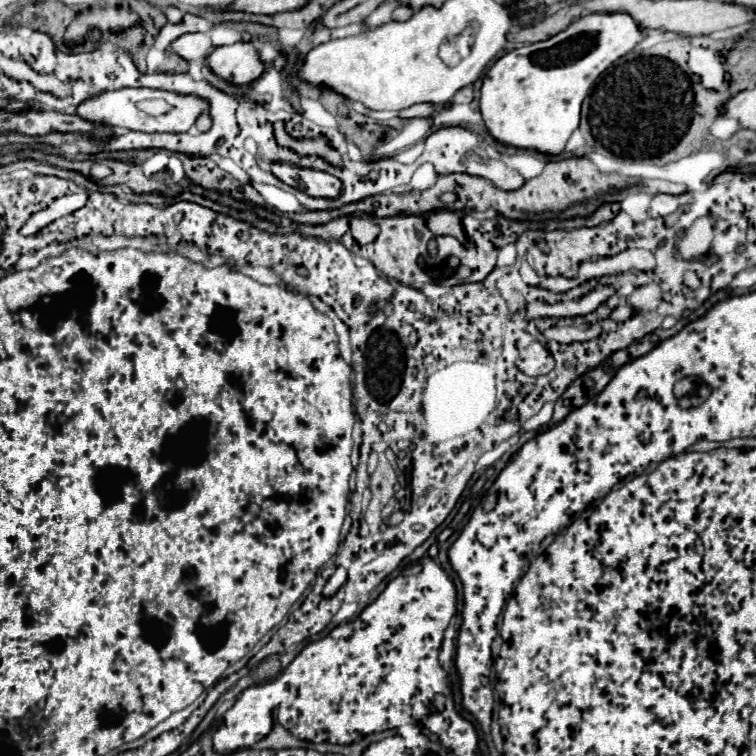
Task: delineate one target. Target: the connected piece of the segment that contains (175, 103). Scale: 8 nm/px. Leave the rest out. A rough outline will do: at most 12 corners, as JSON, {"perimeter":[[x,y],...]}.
{"perimeter":[[116,89],[76,115],[104,127],[184,133],[210,105],[198,95]]}

